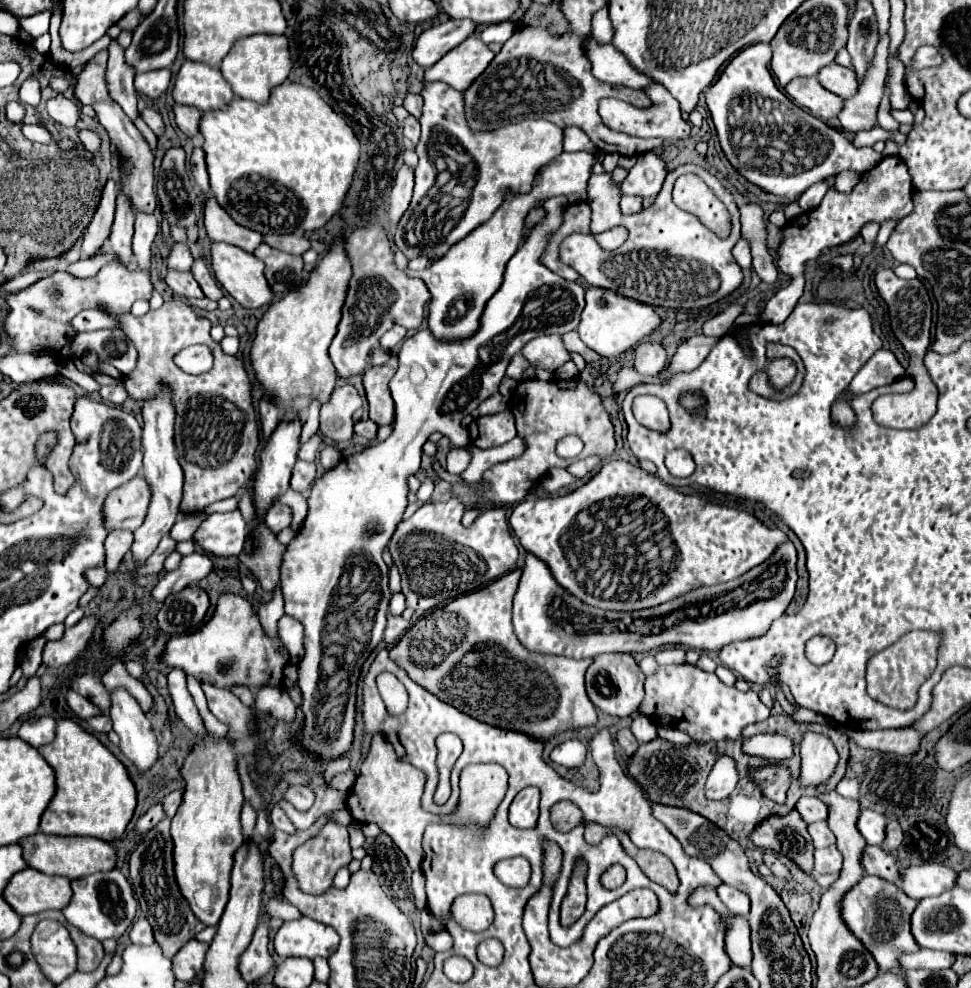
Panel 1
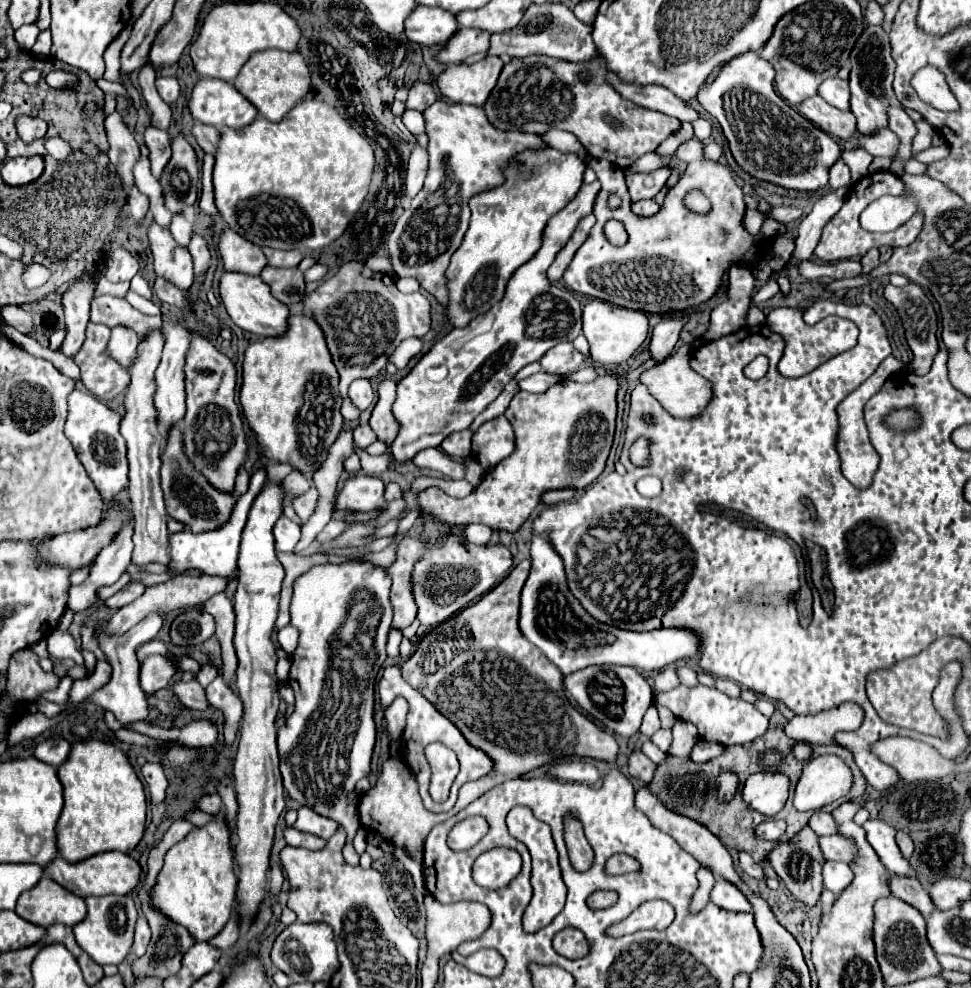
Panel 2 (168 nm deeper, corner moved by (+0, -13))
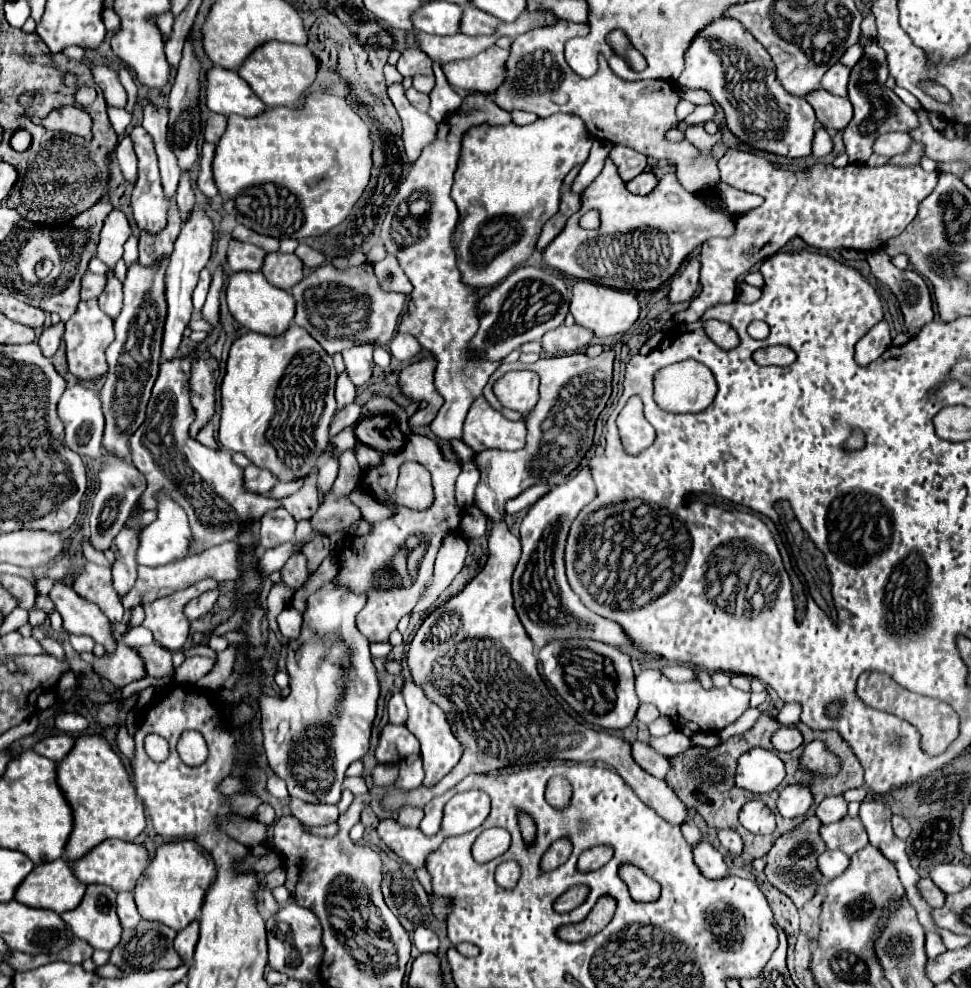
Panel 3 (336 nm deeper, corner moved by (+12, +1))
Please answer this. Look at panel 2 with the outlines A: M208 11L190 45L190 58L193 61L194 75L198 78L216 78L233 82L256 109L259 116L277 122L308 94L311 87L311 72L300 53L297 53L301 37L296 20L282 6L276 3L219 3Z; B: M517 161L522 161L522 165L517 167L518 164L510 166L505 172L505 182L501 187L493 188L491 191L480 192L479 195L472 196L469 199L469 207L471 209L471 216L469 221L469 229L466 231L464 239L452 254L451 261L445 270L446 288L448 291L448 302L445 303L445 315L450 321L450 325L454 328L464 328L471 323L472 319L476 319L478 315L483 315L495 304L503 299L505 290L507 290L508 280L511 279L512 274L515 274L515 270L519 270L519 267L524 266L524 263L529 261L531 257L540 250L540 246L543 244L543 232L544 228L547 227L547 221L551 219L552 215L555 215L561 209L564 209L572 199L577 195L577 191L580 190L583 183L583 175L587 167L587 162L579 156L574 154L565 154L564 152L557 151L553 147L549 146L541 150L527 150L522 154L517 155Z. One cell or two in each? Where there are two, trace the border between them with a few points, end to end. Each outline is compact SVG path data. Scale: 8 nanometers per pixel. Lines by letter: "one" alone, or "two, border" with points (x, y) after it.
A: two, border (296, 52), (280, 48), (256, 50), (239, 69), (233, 81)
B: one

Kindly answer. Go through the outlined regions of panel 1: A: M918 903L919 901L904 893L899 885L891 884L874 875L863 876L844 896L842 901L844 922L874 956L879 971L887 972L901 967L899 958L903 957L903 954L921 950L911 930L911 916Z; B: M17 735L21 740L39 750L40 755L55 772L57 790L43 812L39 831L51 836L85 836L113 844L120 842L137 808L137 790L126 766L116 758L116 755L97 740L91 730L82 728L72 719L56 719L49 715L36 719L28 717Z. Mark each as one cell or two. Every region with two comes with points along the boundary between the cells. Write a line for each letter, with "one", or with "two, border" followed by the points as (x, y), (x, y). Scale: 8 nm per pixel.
A: one
B: two, border (57, 719), (53, 739), (47, 744), (36, 748)

